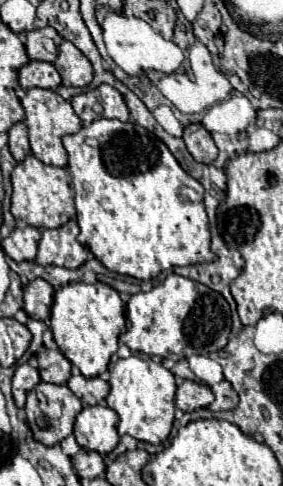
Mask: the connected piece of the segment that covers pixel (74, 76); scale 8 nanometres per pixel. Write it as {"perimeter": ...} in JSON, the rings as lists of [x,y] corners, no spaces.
{"perimeter":[[[71,41],[59,45],[59,55],[53,65],[57,67],[65,87],[85,87],[93,79],[91,61]]]}

